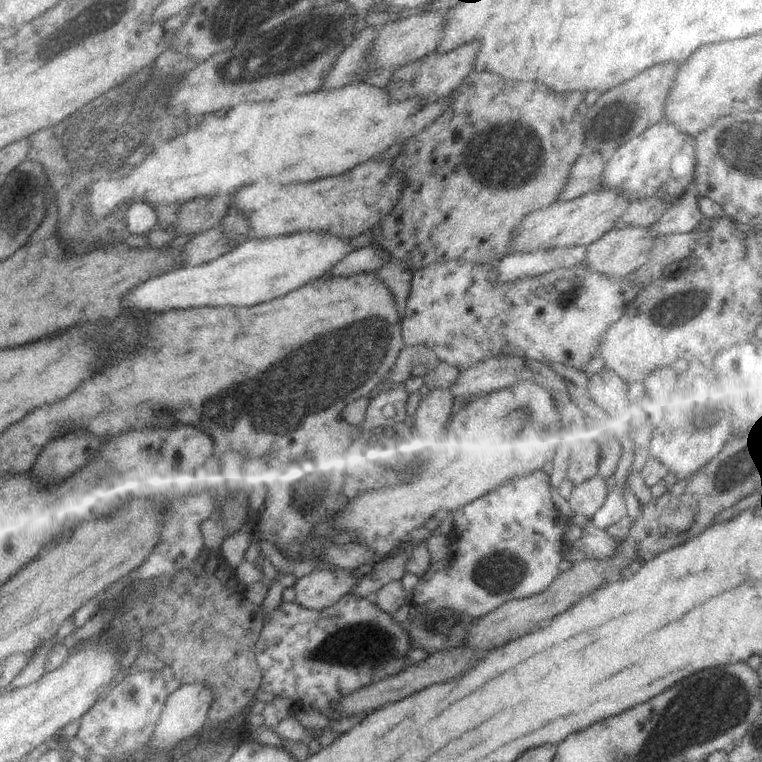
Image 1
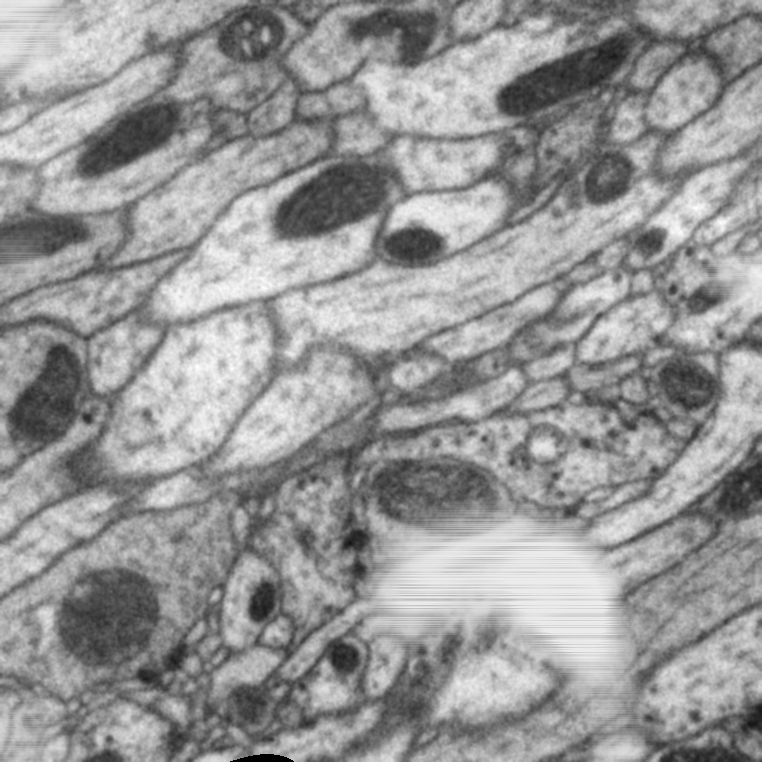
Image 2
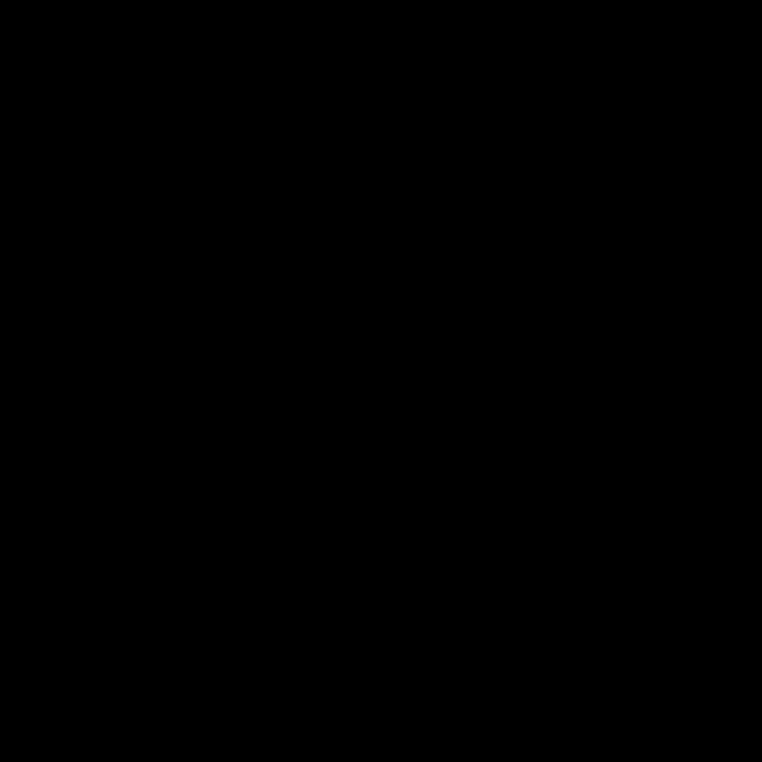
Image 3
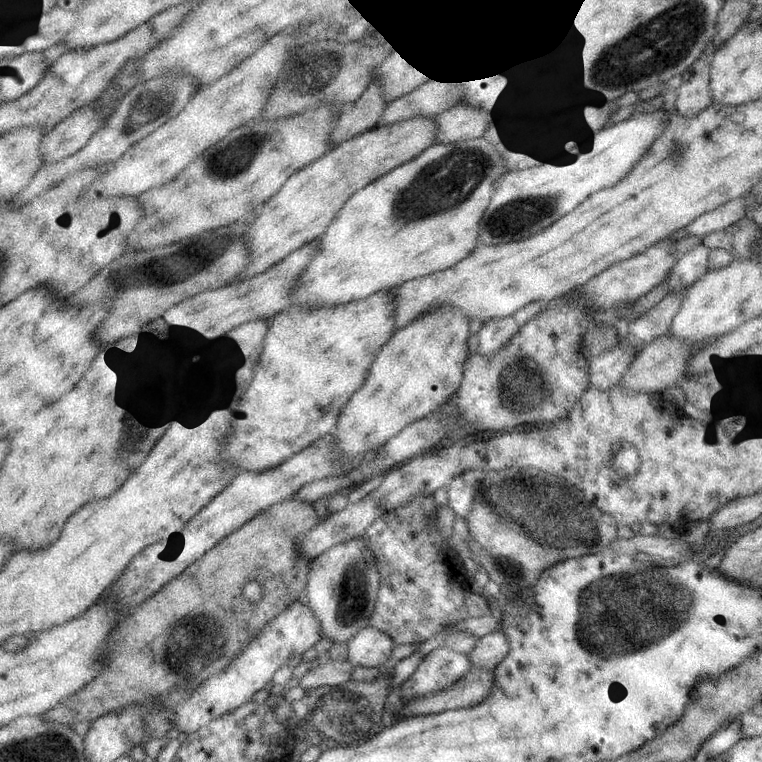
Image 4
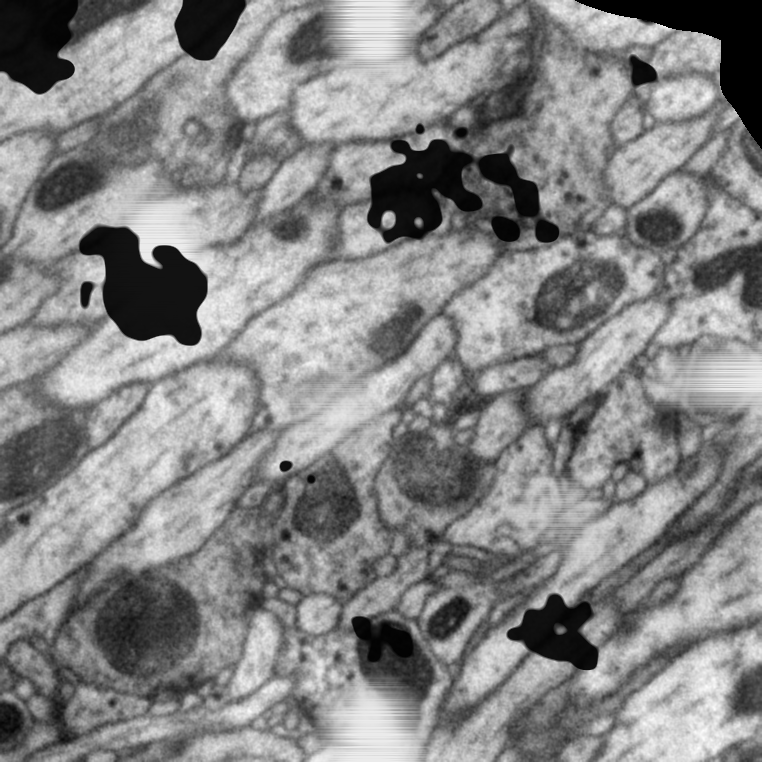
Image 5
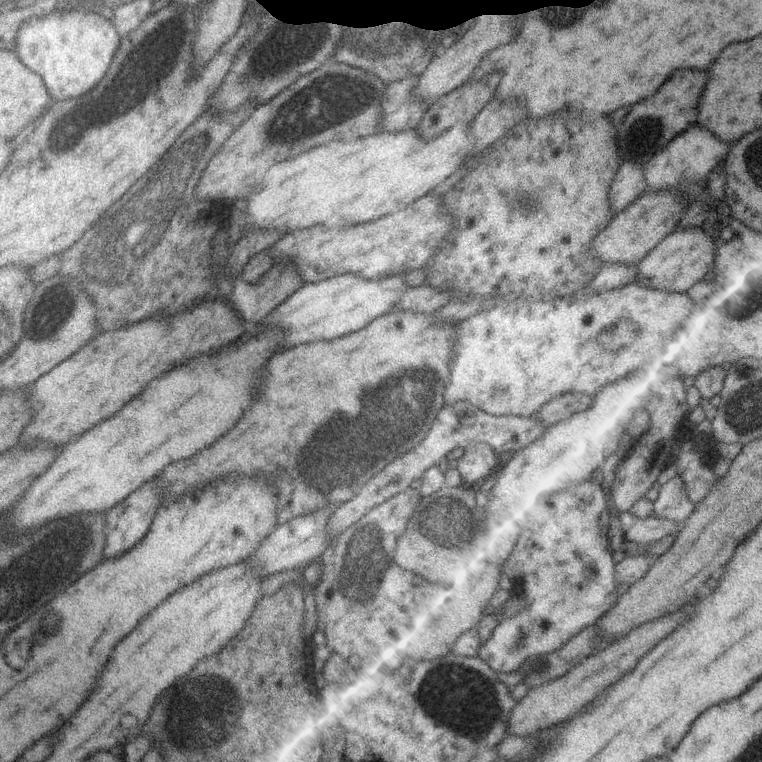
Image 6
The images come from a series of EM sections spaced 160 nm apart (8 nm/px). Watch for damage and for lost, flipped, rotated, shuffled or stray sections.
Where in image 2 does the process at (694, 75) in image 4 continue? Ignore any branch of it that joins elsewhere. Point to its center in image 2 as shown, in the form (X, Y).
(626, 127)

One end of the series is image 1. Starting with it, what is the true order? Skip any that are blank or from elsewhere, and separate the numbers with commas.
1, 6, 5, 2, 4

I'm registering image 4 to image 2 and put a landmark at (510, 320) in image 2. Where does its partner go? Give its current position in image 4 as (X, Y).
(583, 294)

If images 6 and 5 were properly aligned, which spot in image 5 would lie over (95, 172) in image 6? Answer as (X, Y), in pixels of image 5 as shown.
(85, 70)

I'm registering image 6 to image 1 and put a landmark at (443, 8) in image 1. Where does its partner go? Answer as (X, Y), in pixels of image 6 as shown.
(444, 63)

